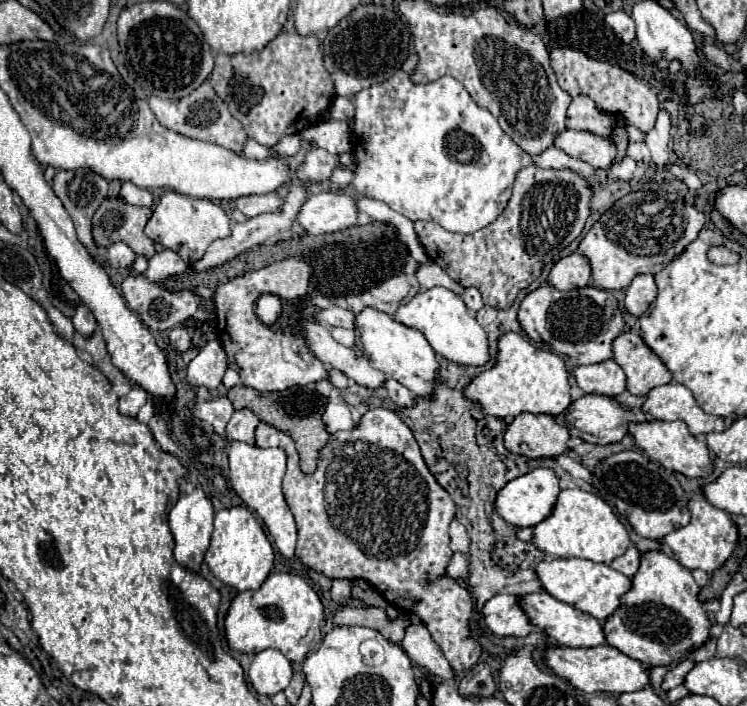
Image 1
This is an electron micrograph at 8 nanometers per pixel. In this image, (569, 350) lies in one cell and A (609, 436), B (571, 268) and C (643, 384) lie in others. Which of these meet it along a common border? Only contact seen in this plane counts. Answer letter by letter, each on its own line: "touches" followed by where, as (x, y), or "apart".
A: apart
B: touches (569, 289)
C: touches (613, 341)

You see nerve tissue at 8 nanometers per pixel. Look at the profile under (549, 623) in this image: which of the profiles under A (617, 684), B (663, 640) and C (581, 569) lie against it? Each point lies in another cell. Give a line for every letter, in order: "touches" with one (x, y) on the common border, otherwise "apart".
A: touches (580, 647)
B: touches (604, 632)
C: touches (572, 606)

